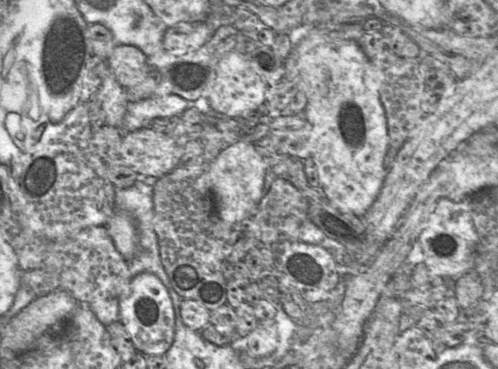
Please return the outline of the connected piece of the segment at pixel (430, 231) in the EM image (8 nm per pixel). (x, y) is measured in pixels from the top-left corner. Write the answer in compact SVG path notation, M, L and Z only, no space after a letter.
M440 198L418 236L417 241L423 250L424 264L437 276L456 280L474 268L479 238L469 212L470 204L471 198L461 202Z

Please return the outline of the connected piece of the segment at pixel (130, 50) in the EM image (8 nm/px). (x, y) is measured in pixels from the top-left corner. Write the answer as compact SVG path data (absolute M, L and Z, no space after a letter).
M117 43L106 61L124 89L137 85L145 77L147 56L138 47Z

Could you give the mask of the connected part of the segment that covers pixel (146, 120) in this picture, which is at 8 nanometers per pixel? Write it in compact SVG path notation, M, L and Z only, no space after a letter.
M176 94L152 96L129 102L121 124L121 132L131 132L148 127L155 118L181 115L188 108L188 101Z

